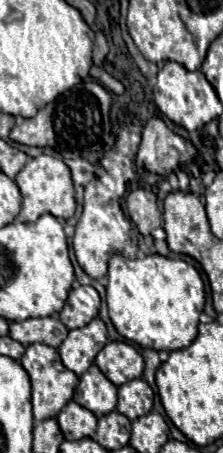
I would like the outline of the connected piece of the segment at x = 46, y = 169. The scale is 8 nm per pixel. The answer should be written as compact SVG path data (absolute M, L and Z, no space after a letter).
M40 155L30 159L26 167L16 175L16 185L20 187L20 193L22 193L22 209L18 213L18 221L36 221L44 213L50 213L58 219L68 219L76 211L70 169L64 161L56 157Z

